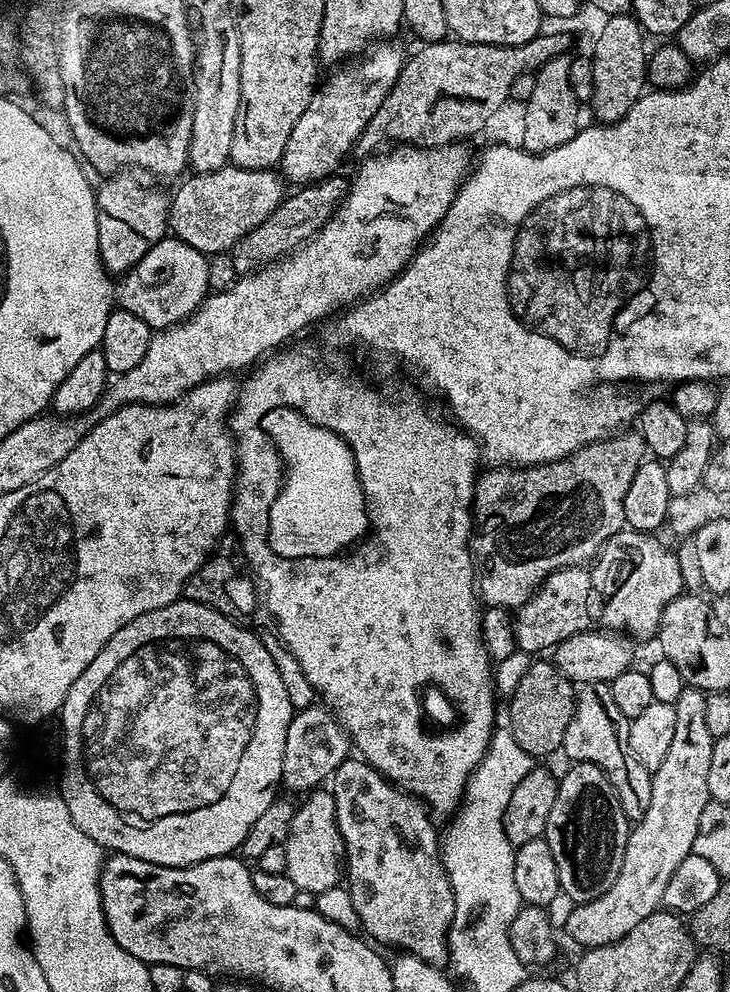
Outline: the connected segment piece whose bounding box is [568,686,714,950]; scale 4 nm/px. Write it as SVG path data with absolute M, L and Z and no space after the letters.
M686 686L682 694L678 694L674 715L674 738L666 749L666 758L662 758L662 766L652 772L650 806L646 806L646 814L631 825L614 886L610 886L602 898L576 904L568 916L568 936L574 943L581 944L581 949L614 942L630 934L642 918L650 918L650 914L661 907L670 874L678 870L682 858L692 855L702 810L706 810L710 802L706 781L710 775L710 750L714 750L714 738L706 726L706 693Z

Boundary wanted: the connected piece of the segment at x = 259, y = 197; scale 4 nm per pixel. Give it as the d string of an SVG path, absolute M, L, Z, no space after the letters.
M230 162L225 168L197 172L189 177L176 193L171 193L168 226L175 239L205 254L231 253L234 245L250 234L254 226L274 214L286 195L285 177L270 168L237 168Z

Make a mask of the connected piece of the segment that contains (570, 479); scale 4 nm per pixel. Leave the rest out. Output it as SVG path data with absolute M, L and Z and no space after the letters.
M624 430L607 440L583 444L578 451L549 464L534 464L530 468L492 466L484 470L488 472L481 471L472 496L474 535L470 541L479 599L490 608L515 610L536 593L550 573L591 561L600 547L625 527L623 502L635 471L645 459L644 439L639 431Z

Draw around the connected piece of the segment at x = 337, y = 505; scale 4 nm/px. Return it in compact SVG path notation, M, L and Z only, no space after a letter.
M275 407L264 414L263 422L265 437L272 440L288 466L270 510L269 548L282 558L343 553L370 528L351 448L336 432L291 408Z

